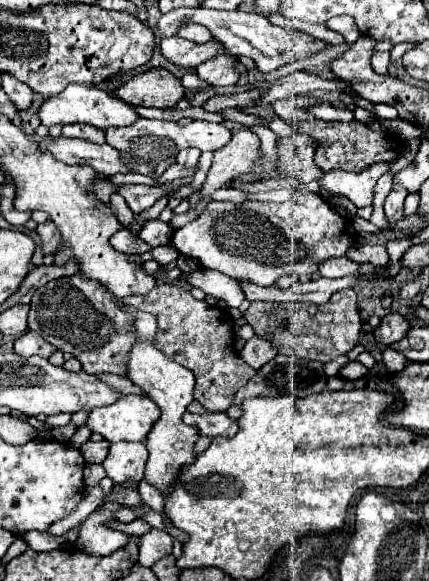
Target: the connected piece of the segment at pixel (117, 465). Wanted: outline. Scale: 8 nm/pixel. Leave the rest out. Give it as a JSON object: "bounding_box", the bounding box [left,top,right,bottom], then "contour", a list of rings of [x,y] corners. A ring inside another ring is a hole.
{"bounding_box":[102,442,148,484],"contour":[[[112,442],[102,466],[106,470],[106,476],[120,484],[128,478],[142,480],[146,460],[148,450],[144,442]]]}

